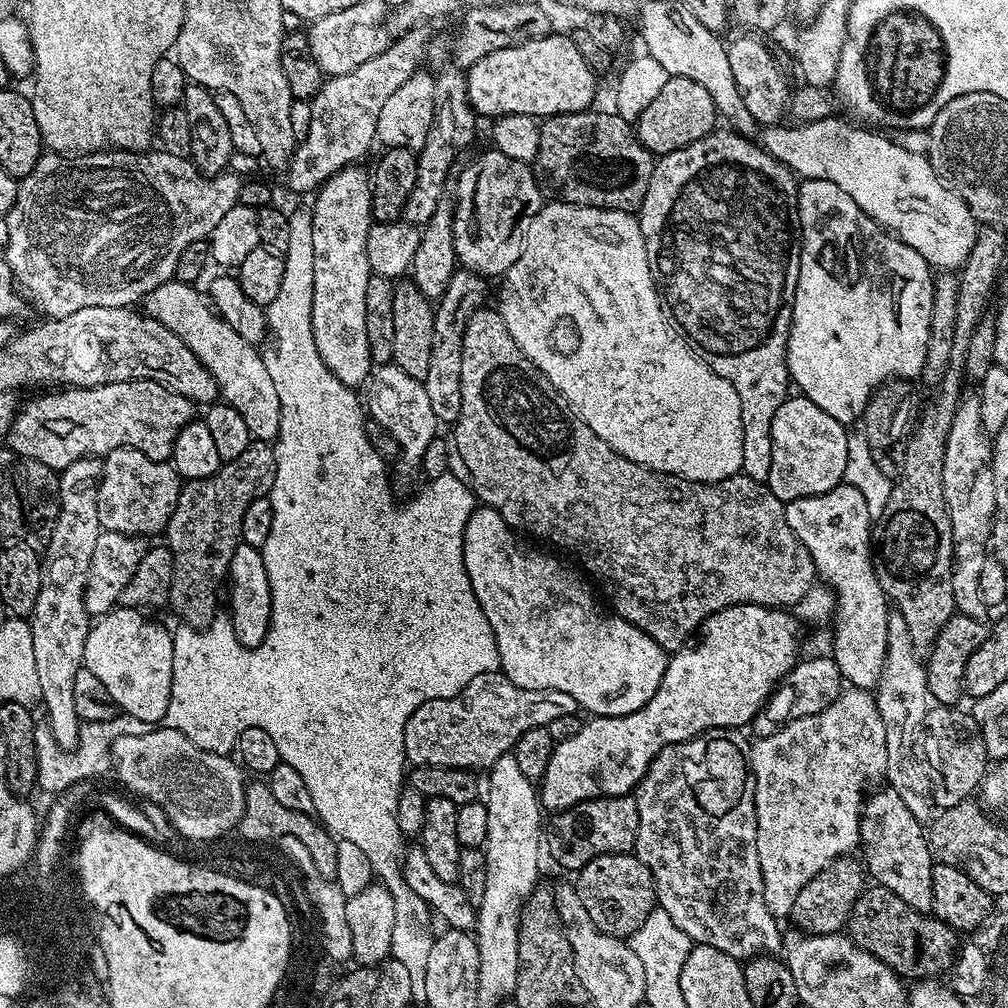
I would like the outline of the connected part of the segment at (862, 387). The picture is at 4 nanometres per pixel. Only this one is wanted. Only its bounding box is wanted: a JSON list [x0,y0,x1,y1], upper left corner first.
[788,179,934,426]

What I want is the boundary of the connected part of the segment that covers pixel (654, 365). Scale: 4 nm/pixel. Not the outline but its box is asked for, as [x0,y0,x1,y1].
[500,202,742,484]

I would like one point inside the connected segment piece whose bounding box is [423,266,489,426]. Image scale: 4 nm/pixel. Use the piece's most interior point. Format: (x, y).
(443, 383)

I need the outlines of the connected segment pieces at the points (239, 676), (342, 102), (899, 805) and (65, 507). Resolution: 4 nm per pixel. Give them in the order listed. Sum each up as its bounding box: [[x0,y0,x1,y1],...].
[[162,206,500,998],[288,27,428,193],[859,786,934,913],[30,456,104,749]]

